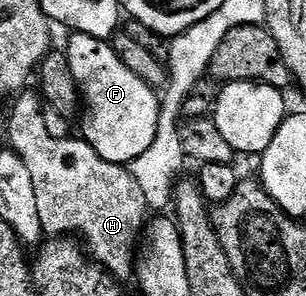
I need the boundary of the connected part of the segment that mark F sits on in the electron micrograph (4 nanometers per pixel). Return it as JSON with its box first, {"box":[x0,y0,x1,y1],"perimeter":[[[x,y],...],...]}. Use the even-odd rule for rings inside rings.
{"box":[65,32,160,166],"perimeter":[[[80,32],[70,38],[72,40],[65,45],[67,61],[85,105],[81,112],[82,139],[105,162],[128,166],[153,145],[157,135],[160,93],[141,82],[141,78],[121,62],[108,41]]]}

